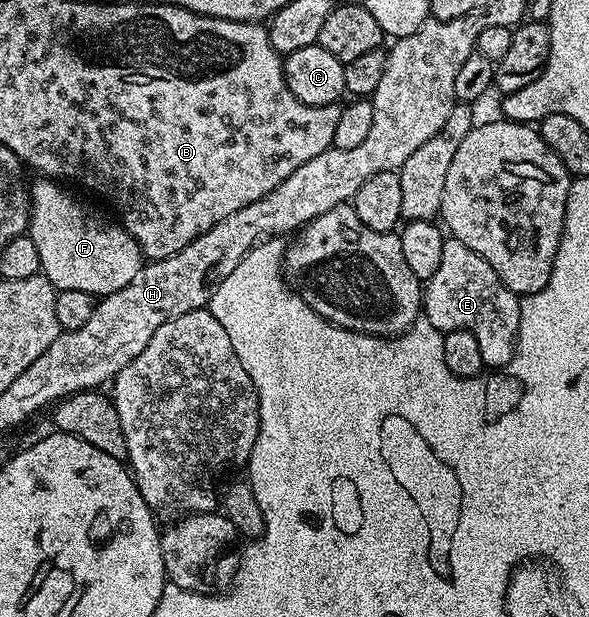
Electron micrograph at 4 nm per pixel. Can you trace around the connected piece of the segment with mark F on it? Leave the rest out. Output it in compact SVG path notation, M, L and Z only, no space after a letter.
M38 177L29 184L30 225L28 234L40 253L41 274L58 291L80 289L95 297L111 295L144 266L140 245L117 222L105 223L78 199L62 188L61 182Z

